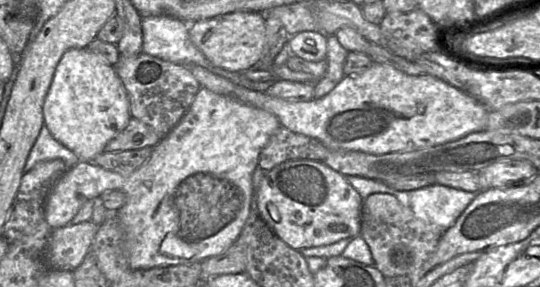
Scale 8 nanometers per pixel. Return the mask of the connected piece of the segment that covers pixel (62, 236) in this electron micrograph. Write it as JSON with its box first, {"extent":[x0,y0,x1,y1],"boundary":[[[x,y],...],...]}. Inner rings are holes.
{"extent":[44,88,281,271],"boundary":[[[201,88],[195,96],[189,109],[178,122],[178,124],[153,148],[150,158],[140,168],[131,174],[121,175],[119,173],[104,169],[94,162],[79,161],[79,163],[73,167],[70,167],[58,178],[48,194],[44,207],[45,220],[52,228],[44,253],[44,260],[46,264],[55,270],[73,271],[82,263],[85,256],[91,249],[95,234],[99,226],[92,220],[76,225],[68,224],[86,201],[93,200],[98,196],[100,197],[105,192],[110,190],[121,190],[126,195],[125,204],[119,208],[115,214],[117,214],[117,217],[125,233],[126,253],[128,256],[129,265],[132,269],[150,269],[160,266],[187,265],[195,262],[202,262],[207,258],[223,253],[238,239],[252,211],[252,176],[256,167],[259,166],[259,157],[261,151],[269,142],[272,134],[280,126],[281,124],[277,117],[267,111],[243,104],[233,98],[216,94],[206,88]]]}

